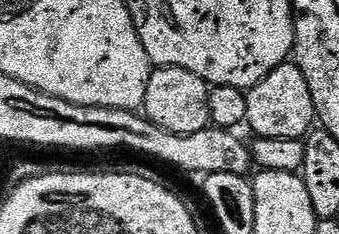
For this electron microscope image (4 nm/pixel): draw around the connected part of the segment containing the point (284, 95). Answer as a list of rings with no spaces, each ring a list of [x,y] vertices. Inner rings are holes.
[[[294,62],[277,66],[247,92],[246,127],[252,128],[256,137],[303,140],[312,131],[316,120],[313,94],[309,94],[309,82],[305,82],[305,74],[301,74],[298,64]]]

